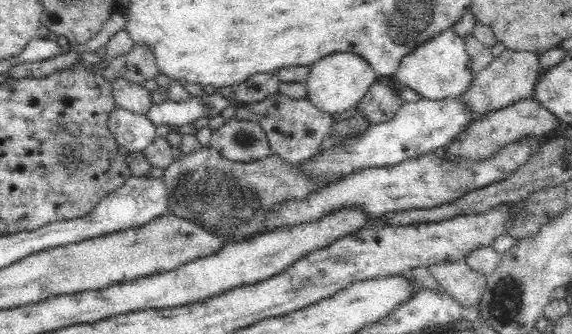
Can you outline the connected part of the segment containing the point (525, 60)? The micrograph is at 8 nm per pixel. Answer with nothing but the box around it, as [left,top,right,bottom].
[462,48,540,116]

